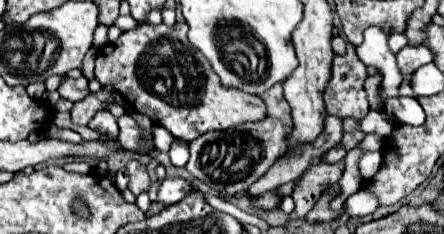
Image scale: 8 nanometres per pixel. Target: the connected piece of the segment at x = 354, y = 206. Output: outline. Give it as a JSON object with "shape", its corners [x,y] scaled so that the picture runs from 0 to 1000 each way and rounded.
{"shape":[[[806,812],[802,829],[793,829],[793,838],[775,863],[775,906],[779,906],[784,923],[802,923],[802,932],[829,923],[829,915],[838,915],[847,889],[851,889],[847,846],[838,846],[838,829],[833,829],[829,812]]]}

